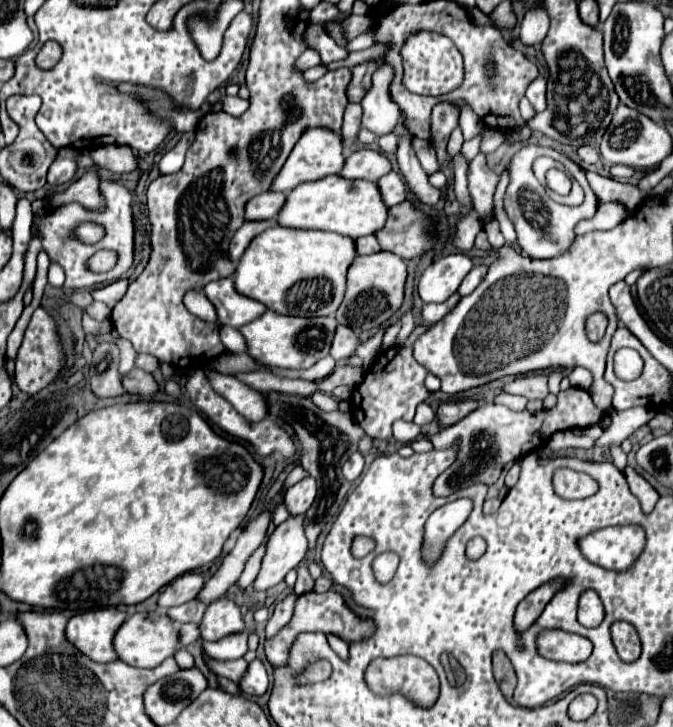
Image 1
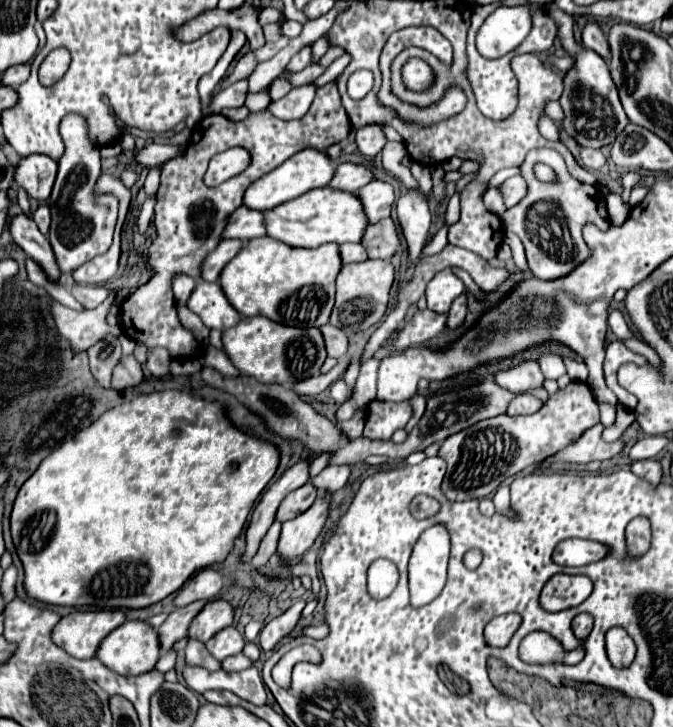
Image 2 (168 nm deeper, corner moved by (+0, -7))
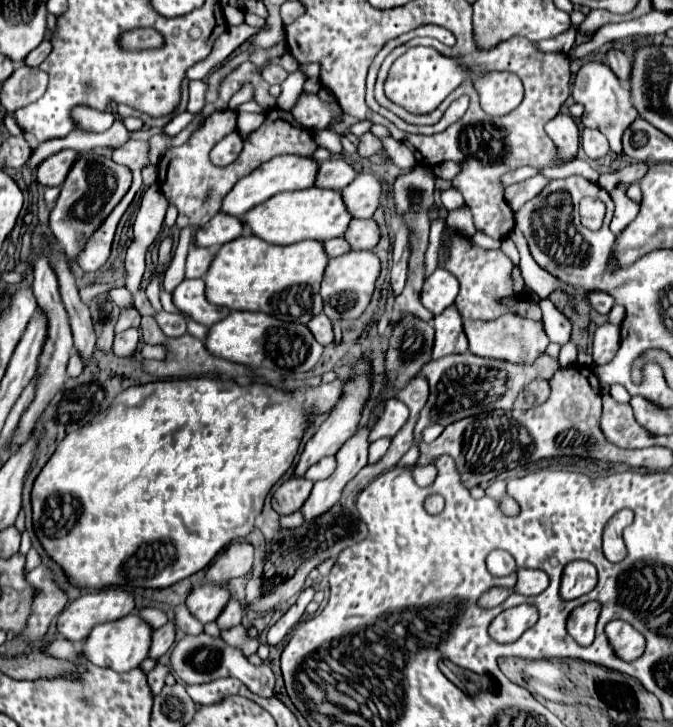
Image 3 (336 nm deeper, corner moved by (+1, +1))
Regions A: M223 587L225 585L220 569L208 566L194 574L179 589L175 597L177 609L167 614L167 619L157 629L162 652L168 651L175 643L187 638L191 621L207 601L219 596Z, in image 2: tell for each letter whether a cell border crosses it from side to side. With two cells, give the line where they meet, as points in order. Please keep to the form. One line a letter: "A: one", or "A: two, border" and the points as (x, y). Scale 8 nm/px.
A: two, border (207, 600), (199, 599), (177, 608)

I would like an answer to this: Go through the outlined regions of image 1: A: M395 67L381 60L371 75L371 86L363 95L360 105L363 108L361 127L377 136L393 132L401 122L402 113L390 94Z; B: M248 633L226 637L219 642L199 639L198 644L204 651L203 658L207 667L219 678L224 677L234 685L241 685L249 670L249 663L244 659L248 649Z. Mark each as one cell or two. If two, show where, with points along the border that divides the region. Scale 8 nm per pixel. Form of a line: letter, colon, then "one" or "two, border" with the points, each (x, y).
A: one
B: two, border (205, 656), (218, 660), (234, 660), (240, 657), (243, 659)

